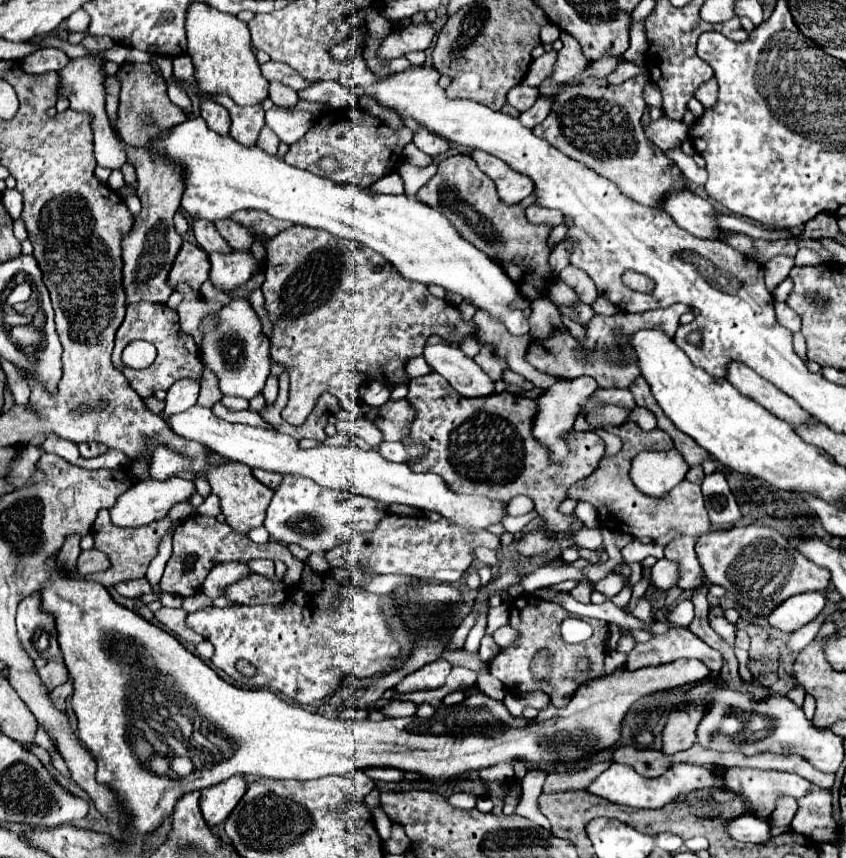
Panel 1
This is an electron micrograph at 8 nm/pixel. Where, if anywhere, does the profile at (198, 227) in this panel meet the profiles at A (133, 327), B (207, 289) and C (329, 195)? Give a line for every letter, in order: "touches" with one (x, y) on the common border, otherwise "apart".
A: apart
B: apart
C: touches (201, 219)

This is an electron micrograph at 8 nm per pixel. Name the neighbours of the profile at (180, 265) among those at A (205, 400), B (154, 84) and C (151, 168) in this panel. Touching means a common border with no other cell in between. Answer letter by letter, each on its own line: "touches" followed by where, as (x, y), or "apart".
A: apart
B: apart
C: touches (170, 268)

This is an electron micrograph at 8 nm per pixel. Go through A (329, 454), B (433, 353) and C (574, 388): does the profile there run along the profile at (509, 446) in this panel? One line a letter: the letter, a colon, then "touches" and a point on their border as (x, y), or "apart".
A: touches (452, 490)
B: touches (456, 390)
C: touches (533, 436)

